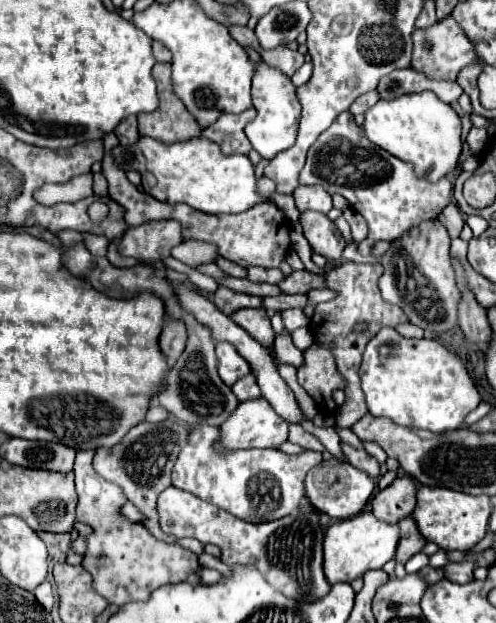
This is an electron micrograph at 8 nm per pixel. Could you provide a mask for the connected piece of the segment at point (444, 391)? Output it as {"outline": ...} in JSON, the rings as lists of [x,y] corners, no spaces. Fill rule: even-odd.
{"outline":[[[392,327],[380,329],[380,333],[376,333],[366,345],[360,365],[360,379],[368,411],[376,417],[388,417],[402,427],[426,429],[432,433],[452,431],[456,427],[462,427],[464,417],[480,403],[480,395],[474,387],[474,381],[470,379],[466,367],[456,355],[452,355],[436,339],[406,339],[400,337]]]}

